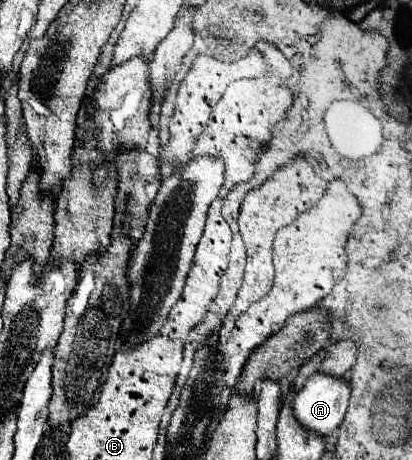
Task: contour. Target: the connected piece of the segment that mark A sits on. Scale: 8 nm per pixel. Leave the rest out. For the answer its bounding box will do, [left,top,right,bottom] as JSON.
[293,374,349,436]

